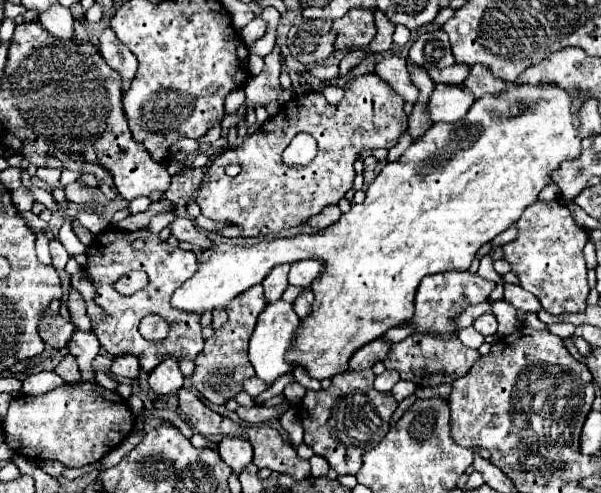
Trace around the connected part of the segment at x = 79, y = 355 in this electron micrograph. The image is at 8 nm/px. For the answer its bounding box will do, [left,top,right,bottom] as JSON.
[67,330,99,382]

